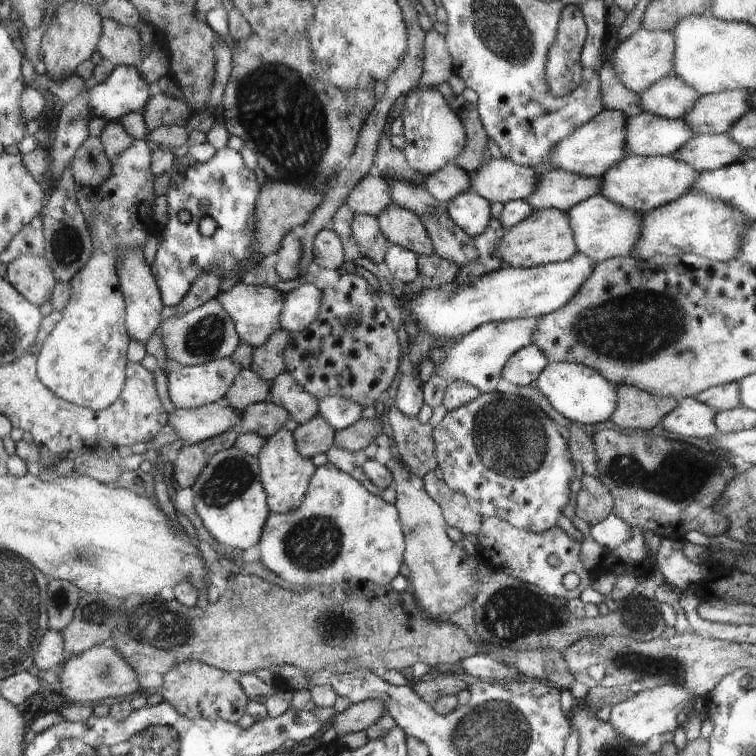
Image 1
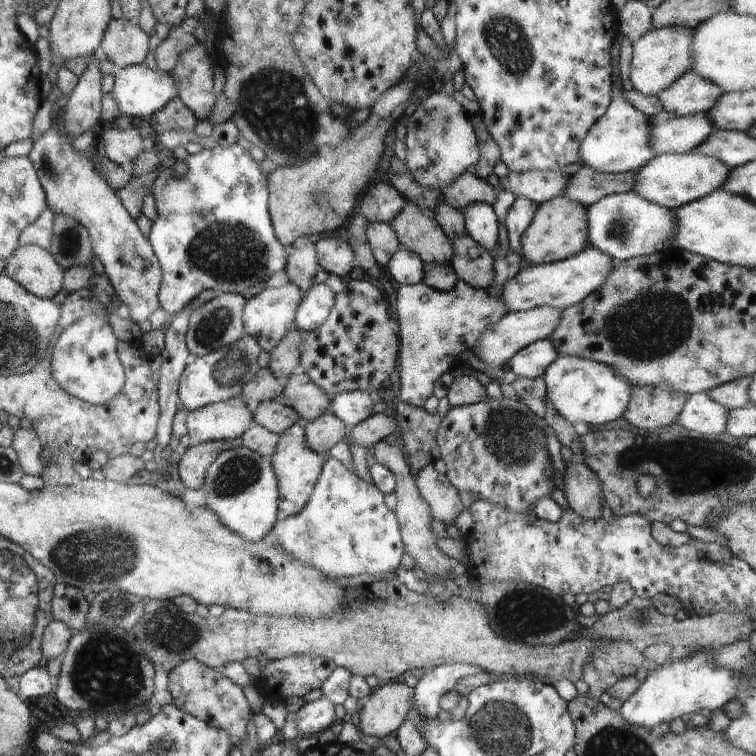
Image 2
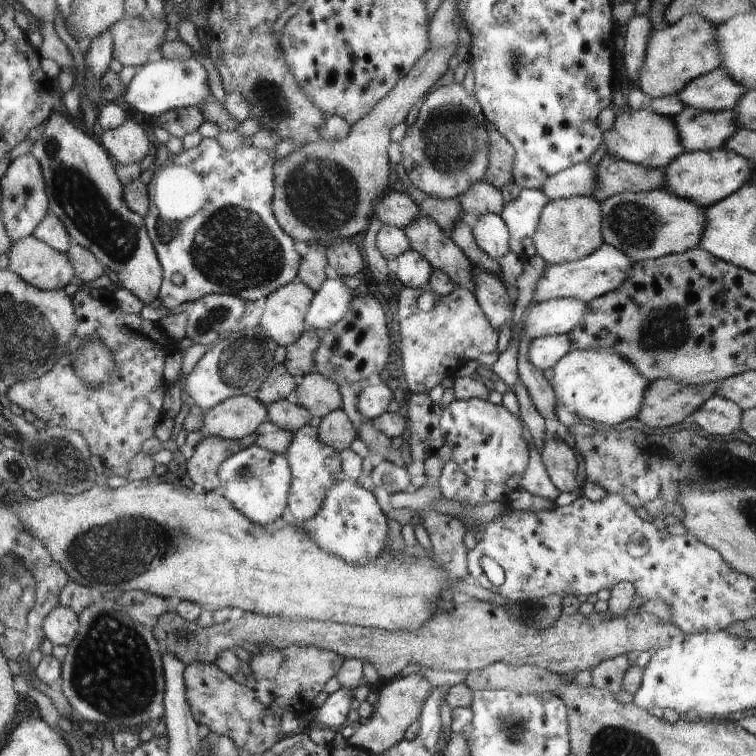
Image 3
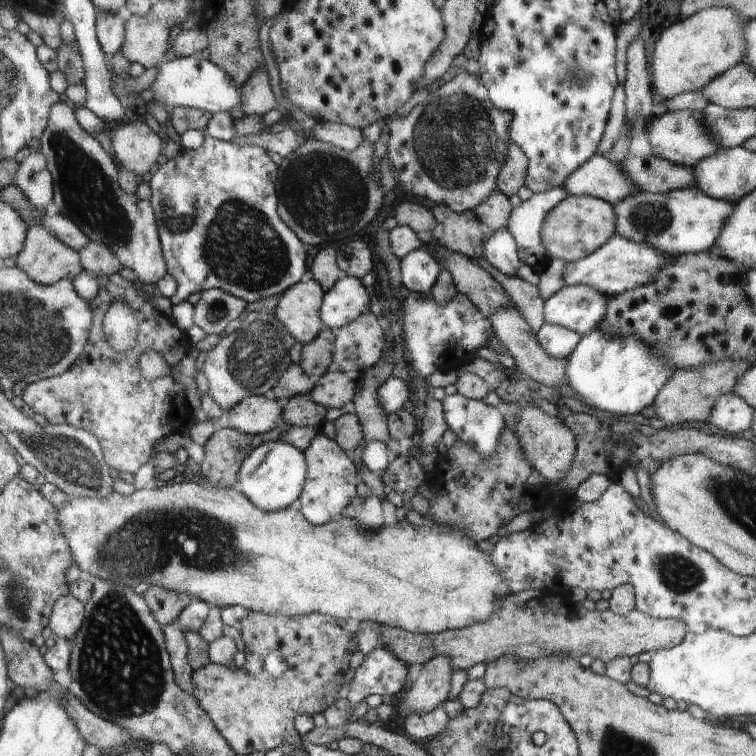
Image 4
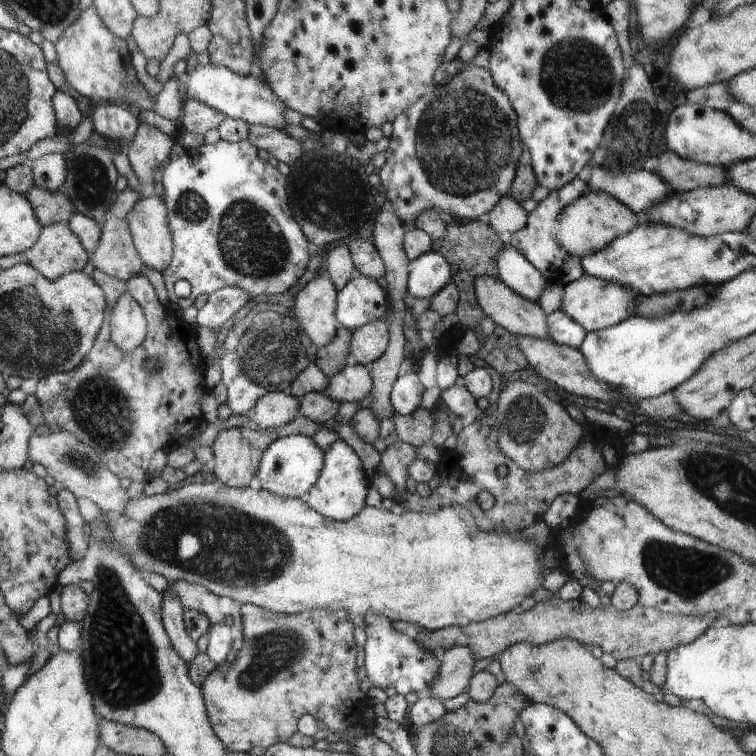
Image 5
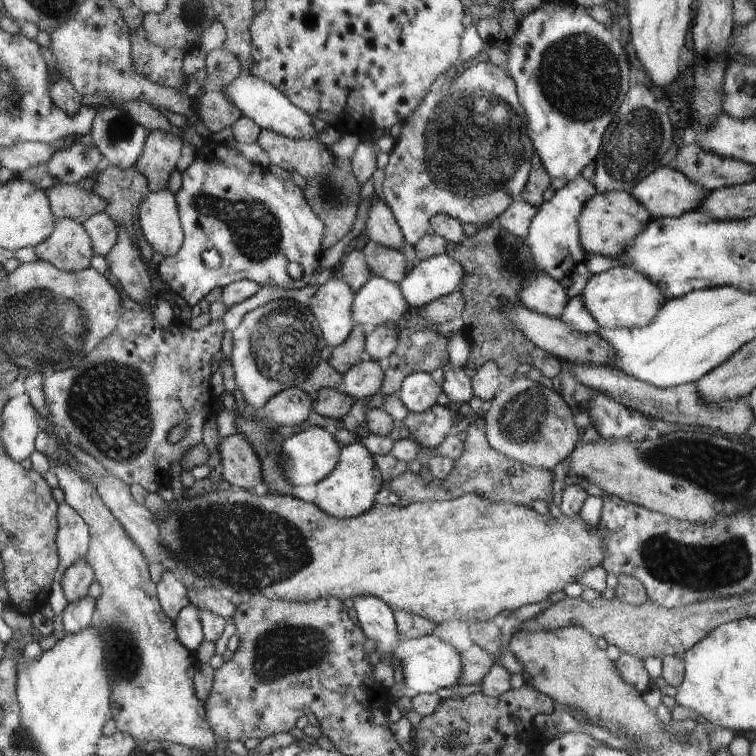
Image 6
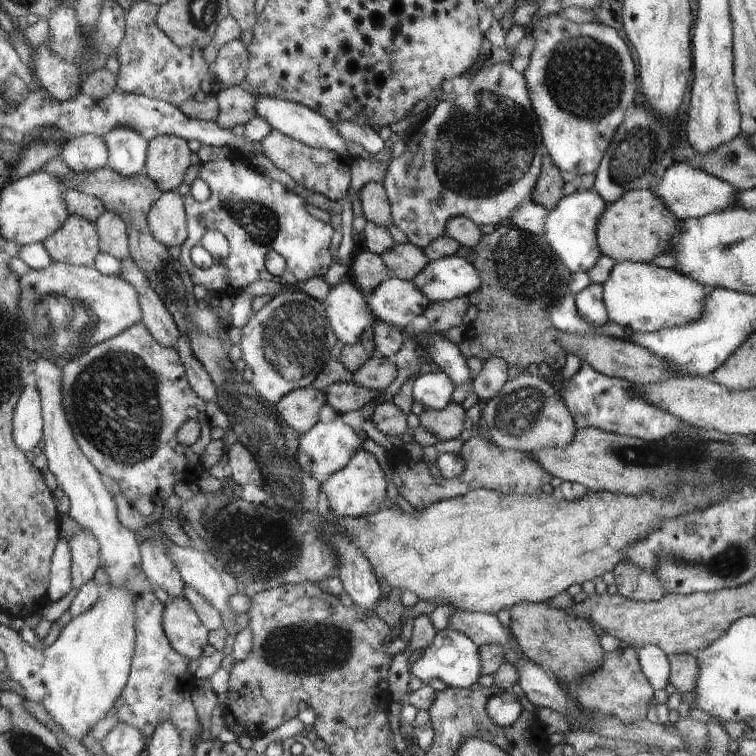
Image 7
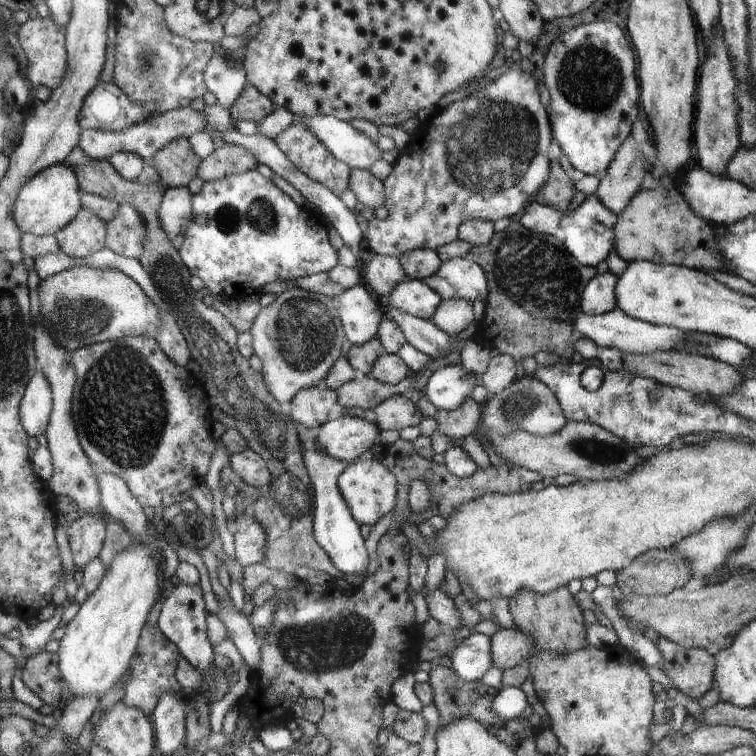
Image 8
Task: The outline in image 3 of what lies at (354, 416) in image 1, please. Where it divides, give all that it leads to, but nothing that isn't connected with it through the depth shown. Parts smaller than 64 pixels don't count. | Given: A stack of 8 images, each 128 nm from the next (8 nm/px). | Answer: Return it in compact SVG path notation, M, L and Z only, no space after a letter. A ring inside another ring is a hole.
M381 380L373 381L358 394L358 410L363 418L376 418L388 410L394 394L388 384Z

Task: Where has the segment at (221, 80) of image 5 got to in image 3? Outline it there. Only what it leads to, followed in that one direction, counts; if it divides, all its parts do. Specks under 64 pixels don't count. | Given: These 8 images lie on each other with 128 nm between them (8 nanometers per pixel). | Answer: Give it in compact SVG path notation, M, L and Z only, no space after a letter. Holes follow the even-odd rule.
M157 55L148 64L137 69L126 88L124 100L142 114L160 116L164 112L177 108L197 107L204 104L211 95L209 78L206 69L195 58L186 60L164 60Z

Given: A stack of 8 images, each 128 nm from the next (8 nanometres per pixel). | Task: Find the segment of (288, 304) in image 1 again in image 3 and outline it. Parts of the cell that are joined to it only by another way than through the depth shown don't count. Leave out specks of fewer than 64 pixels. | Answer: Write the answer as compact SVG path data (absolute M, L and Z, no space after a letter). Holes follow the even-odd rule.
M342 277L326 279L307 312L308 328L320 333L344 319L355 304L355 293L342 284Z

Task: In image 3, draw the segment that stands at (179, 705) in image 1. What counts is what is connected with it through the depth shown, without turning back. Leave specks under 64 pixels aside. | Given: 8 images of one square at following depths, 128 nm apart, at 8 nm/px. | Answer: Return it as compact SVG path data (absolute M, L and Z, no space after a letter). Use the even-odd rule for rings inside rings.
M264 644L257 647L250 647L254 652L250 674L246 676L243 684L236 682L231 676L220 669L216 664L192 663L186 665L184 679L187 686L187 698L190 712L194 720L200 727L210 730L220 736L231 737L240 750L250 752L250 754L264 754L270 750L288 734L282 729L282 716L286 712L292 712L300 718L308 712L315 710L312 706L312 698L322 692L326 682L338 674L338 670L343 668L346 658L339 653L330 650L323 650L318 646L298 646L291 645L290 649L272 650Z

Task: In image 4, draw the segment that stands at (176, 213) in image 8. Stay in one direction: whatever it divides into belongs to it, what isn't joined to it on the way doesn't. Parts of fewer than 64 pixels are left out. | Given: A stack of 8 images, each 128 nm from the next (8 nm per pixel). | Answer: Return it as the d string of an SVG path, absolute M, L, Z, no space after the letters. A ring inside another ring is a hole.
M60 100L52 109L52 124L44 138L40 140L42 151L48 156L54 180L56 180L55 204L59 212L74 220L82 228L82 232L90 238L90 241L104 244L112 254L118 258L118 262L124 268L130 268L138 280L144 284L157 284L167 273L167 262L162 256L162 246L156 230L156 220L152 212L150 200L140 200L137 195L123 191L118 186L119 178L116 178L116 166L112 158L104 152L100 142L93 134L82 128L80 115L74 108L68 106L67 100Z

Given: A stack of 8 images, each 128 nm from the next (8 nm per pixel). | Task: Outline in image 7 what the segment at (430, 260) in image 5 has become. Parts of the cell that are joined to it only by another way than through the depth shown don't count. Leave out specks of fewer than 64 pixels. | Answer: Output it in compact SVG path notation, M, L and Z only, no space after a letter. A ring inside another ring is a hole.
M458 255L431 261L411 281L431 302L469 296L480 288L476 268Z

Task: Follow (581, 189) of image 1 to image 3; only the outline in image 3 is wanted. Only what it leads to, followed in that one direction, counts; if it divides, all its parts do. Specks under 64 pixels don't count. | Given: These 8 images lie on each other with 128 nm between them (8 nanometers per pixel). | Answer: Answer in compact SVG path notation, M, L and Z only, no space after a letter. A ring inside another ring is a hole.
M606 154L597 165L599 188L595 198L600 203L621 192L650 192L666 187L664 169L646 168L618 156Z

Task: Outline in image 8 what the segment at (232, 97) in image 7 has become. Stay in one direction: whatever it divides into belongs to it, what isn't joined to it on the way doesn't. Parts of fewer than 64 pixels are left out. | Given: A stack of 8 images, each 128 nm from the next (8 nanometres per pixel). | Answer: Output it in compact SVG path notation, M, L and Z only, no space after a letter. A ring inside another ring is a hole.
M248 84L243 95L240 96L235 106L229 112L234 123L238 122L238 120L250 120L259 123L274 109L275 105L270 102L268 97L264 96L251 84Z

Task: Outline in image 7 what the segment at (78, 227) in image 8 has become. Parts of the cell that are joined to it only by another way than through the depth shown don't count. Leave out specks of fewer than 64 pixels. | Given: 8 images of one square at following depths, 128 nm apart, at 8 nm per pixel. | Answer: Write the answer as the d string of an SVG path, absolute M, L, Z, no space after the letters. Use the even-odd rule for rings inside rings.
M74 214L45 246L56 261L94 267L100 254L100 230L97 223Z

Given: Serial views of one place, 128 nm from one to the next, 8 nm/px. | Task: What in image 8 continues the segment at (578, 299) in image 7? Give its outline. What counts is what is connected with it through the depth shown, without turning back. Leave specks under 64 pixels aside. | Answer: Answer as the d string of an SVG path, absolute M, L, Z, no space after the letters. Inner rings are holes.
M609 271L604 274L597 274L582 293L580 311L588 314L588 316L604 315L614 311L619 306L618 284L618 275L616 276Z

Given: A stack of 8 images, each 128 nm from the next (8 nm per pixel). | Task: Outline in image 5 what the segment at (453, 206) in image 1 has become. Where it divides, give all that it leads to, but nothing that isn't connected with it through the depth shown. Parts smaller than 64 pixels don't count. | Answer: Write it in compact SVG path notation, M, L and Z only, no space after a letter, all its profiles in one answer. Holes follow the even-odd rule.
M511 244L504 245L504 252L500 252L499 272L500 279L508 288L535 303L539 302L550 283L540 270Z

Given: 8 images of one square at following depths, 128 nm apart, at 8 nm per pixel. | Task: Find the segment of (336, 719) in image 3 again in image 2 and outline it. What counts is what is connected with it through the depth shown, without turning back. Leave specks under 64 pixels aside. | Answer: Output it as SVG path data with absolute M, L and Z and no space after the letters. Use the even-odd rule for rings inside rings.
M322 697L309 703L305 703L296 712L296 726L300 731L300 737L305 741L313 739L329 728L336 719L334 710L336 704L328 698Z

